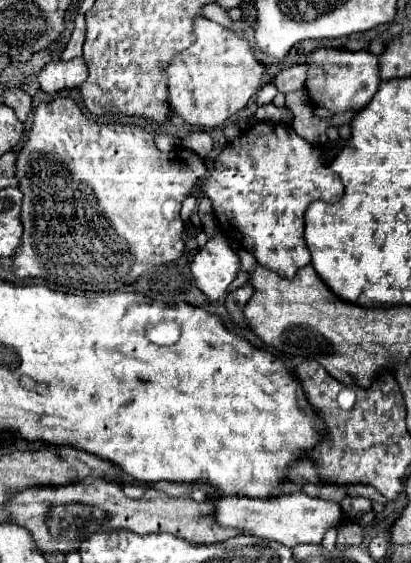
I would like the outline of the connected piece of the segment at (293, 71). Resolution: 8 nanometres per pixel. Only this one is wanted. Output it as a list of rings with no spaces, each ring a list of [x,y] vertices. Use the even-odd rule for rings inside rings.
[[[292,65],[288,69],[282,69],[270,83],[280,91],[280,93],[292,93],[298,89],[304,89],[306,81],[306,65]]]

